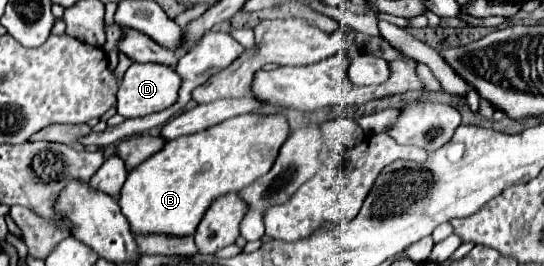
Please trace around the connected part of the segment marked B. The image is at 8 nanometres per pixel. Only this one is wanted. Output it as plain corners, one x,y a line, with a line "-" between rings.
243,114
243,116
229,118
227,122
215,124
203,132
169,140
159,152
153,154
153,158
147,158
147,162
139,164
135,170
129,172
119,196
121,212
129,220
131,230
135,234
193,236
199,218
203,218
203,212
207,210
207,206
211,206
215,198
227,192
241,192
255,178
271,170
277,152
287,140
287,136
289,136
289,124
283,114
273,114
273,116

